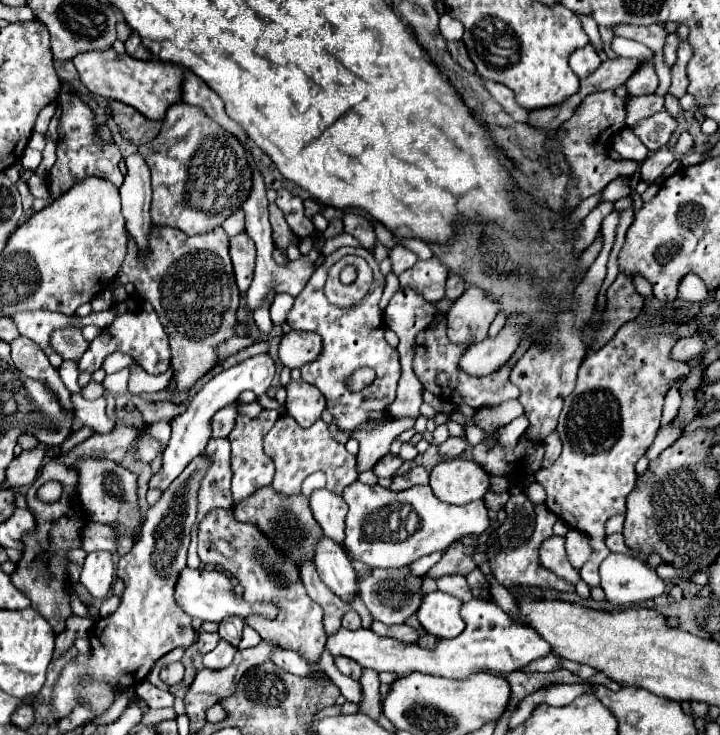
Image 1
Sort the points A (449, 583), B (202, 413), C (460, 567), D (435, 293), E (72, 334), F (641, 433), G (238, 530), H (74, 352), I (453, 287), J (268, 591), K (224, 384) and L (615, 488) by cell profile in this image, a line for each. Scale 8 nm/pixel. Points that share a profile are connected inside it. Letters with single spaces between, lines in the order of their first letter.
A
B K
C
D
E H
F L
G J
I

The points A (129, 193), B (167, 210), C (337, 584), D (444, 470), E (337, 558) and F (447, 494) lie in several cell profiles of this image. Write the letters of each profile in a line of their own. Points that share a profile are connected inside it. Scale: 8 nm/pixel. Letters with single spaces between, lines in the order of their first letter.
A
B
C E
D F

